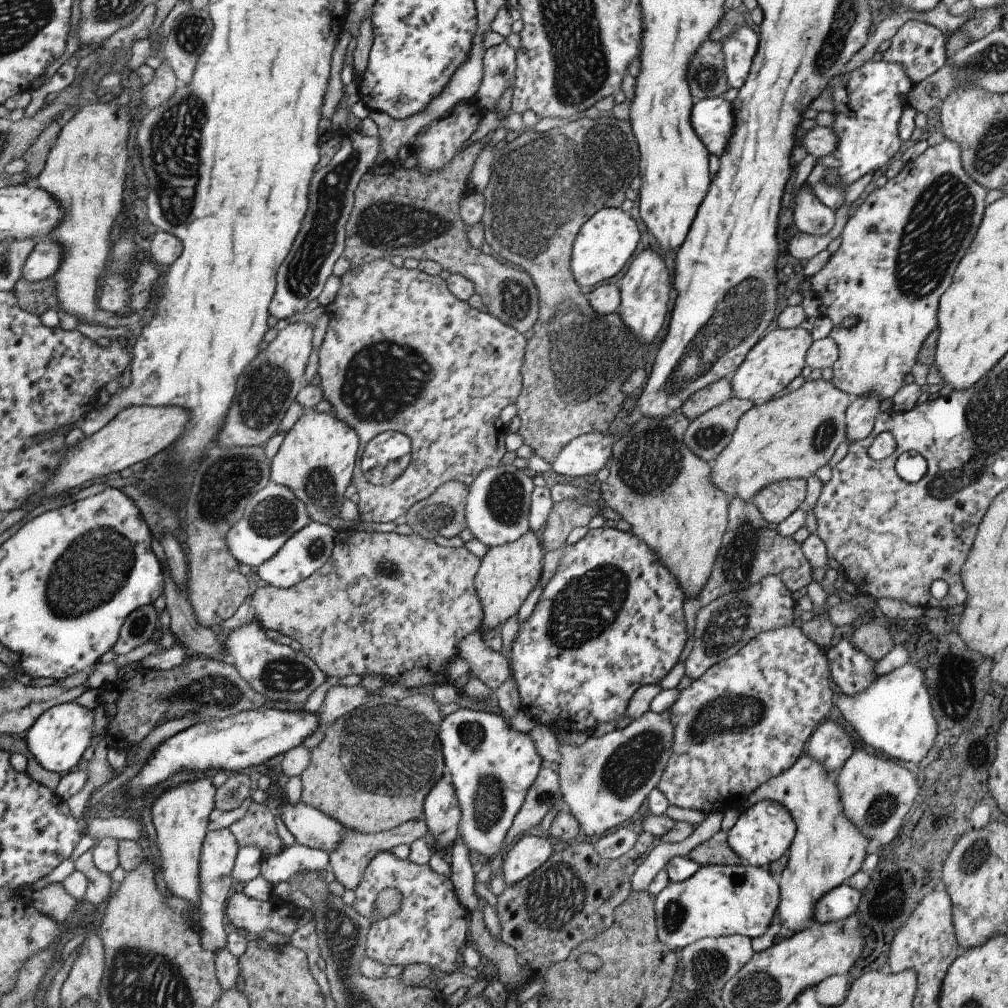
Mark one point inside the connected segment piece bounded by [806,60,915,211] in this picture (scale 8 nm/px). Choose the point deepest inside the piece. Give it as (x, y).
(867, 105)

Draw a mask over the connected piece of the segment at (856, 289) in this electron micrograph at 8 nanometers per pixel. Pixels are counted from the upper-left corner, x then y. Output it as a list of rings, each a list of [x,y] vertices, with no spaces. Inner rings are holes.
[[[943,139],[942,142],[932,147],[927,147],[925,151],[917,156],[915,160],[907,161],[903,164],[893,178],[886,180],[881,187],[876,187],[869,192],[860,206],[857,206],[845,222],[840,234],[840,244],[833,254],[830,254],[827,261],[821,266],[821,269],[809,277],[810,290],[819,298],[821,304],[818,307],[820,315],[827,316],[832,320],[833,328],[830,331],[831,337],[838,346],[837,360],[833,362],[832,377],[830,381],[837,390],[848,394],[850,397],[877,397],[879,403],[886,398],[891,398],[897,390],[901,388],[903,378],[909,374],[915,366],[915,356],[927,338],[927,334],[938,326],[937,309],[940,294],[945,292],[952,279],[953,271],[969,243],[973,240],[977,225],[981,220],[984,208],[986,207],[983,198],[987,190],[978,185],[972,178],[965,174],[961,166],[960,150],[955,142]]]

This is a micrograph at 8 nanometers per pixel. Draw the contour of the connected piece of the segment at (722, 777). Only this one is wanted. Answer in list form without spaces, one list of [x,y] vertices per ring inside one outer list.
[[[793,626],[781,627],[772,631],[756,634],[747,644],[744,644],[735,654],[729,658],[721,659],[713,663],[699,678],[686,689],[680,690],[677,699],[668,708],[672,720],[673,740],[672,752],[668,758],[660,779],[656,784],[657,790],[665,795],[669,805],[700,810],[708,813],[724,813],[730,808],[741,808],[746,803],[748,796],[762,782],[777,776],[780,772],[788,769],[802,754],[811,733],[819,726],[819,723],[827,719],[827,712],[832,704],[832,685],[828,664],[826,663],[826,649],[819,648],[813,641],[804,636],[799,628]]]

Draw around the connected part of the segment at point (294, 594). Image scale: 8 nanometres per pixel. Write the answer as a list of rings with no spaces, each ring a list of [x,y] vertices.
[[[341,531],[336,534],[336,539],[325,565],[321,566],[314,573],[311,573],[305,580],[287,588],[277,588],[271,585],[259,586],[247,600],[249,606],[253,609],[254,618],[260,623],[264,630],[274,630],[279,634],[288,636],[291,640],[299,642],[301,651],[303,651],[317,665],[317,668],[325,676],[336,676],[343,678],[350,674],[358,674],[362,677],[369,674],[377,674],[388,683],[397,683],[401,681],[405,686],[415,686],[418,682],[427,684],[427,686],[437,686],[447,683],[443,676],[444,667],[453,662],[456,657],[456,644],[462,641],[464,636],[470,632],[477,631],[480,628],[481,607],[476,590],[474,587],[474,576],[480,565],[480,558],[469,553],[463,545],[451,548],[437,545],[434,539],[428,539],[419,535],[397,535],[397,533],[381,533],[357,531]]]

